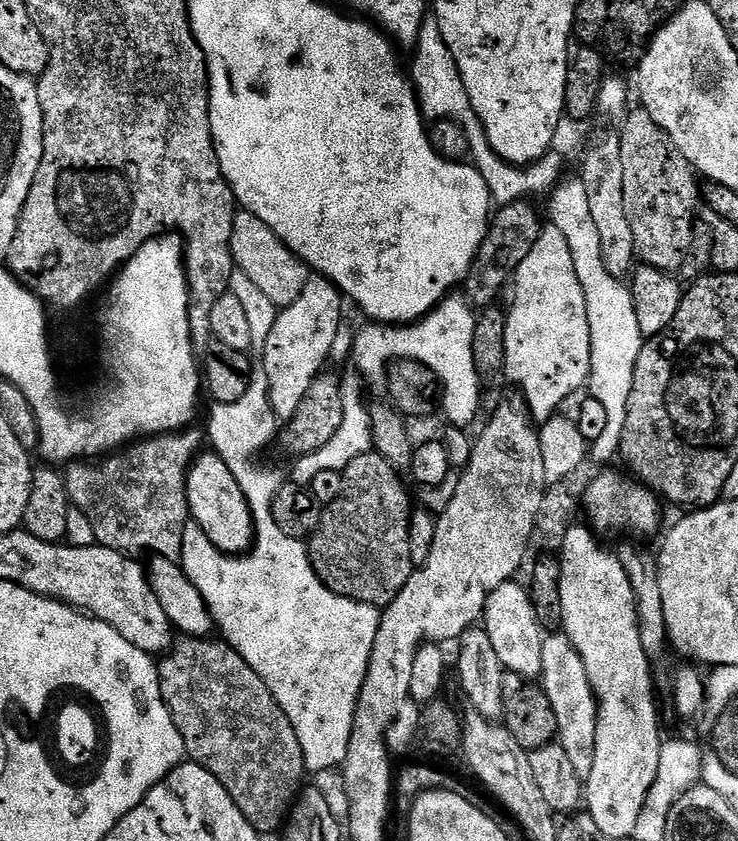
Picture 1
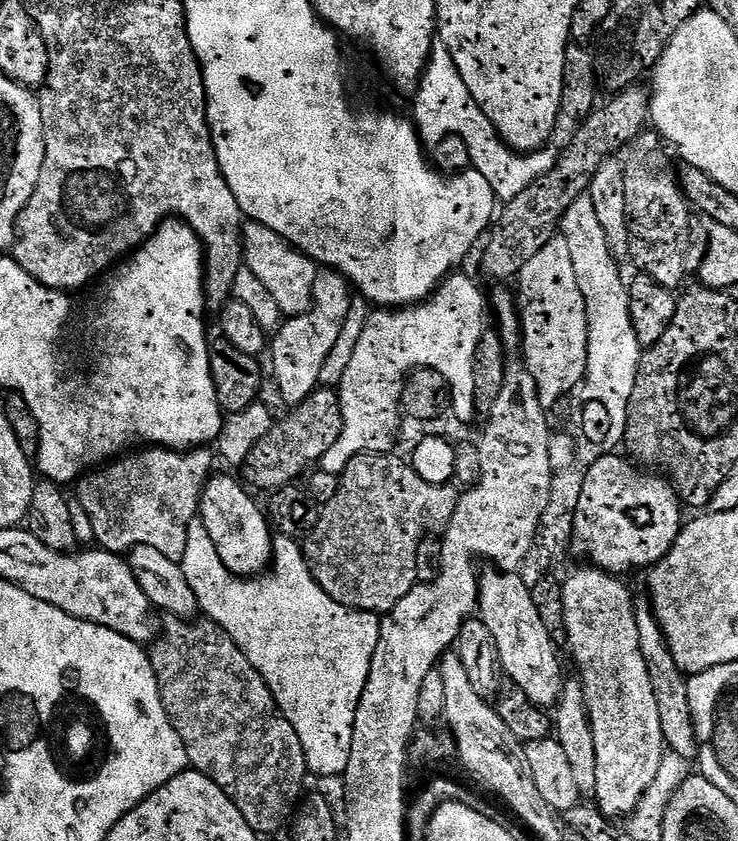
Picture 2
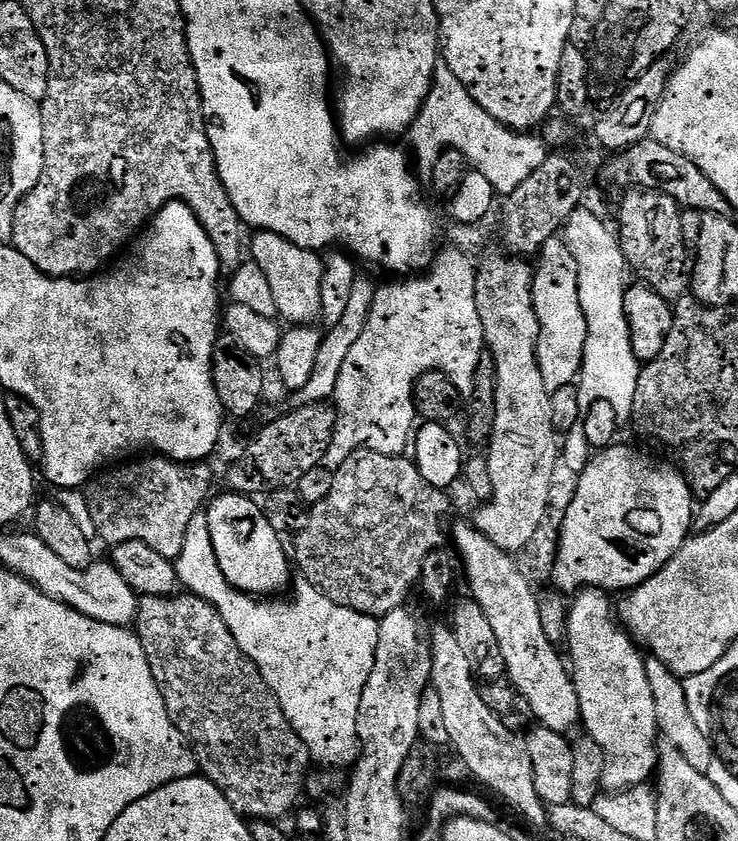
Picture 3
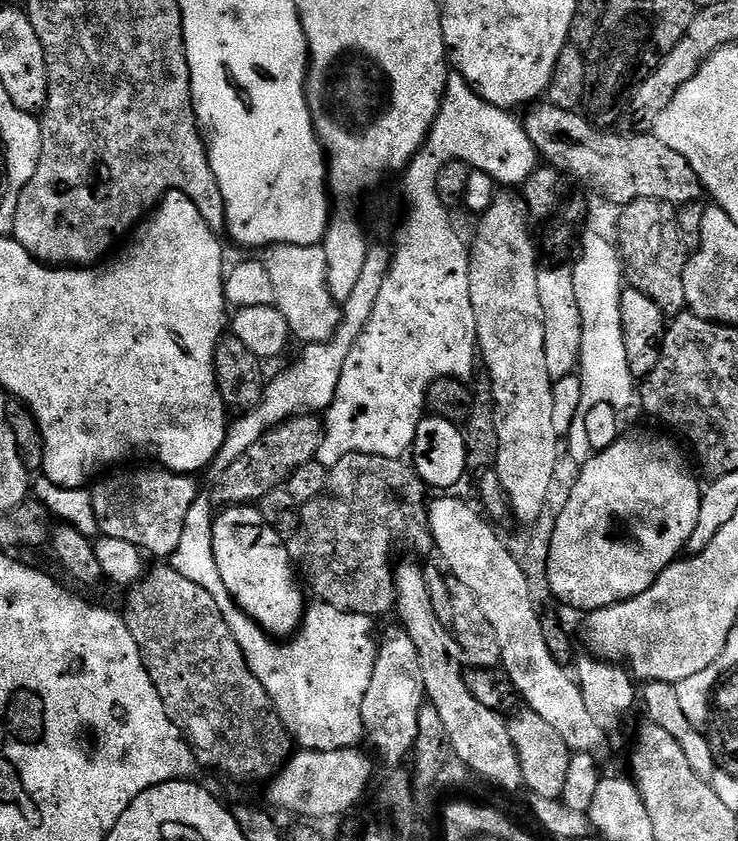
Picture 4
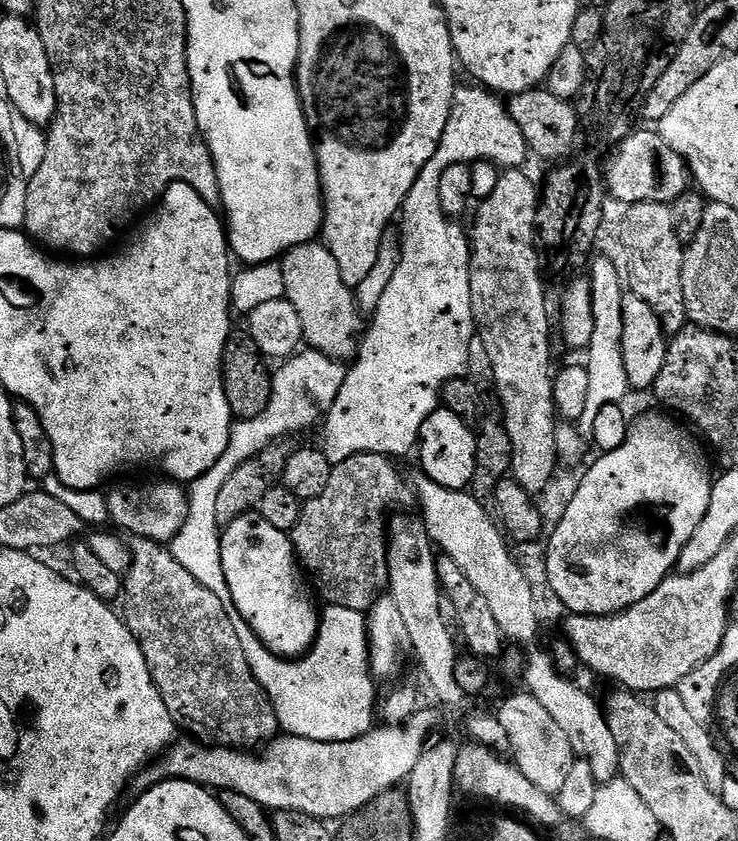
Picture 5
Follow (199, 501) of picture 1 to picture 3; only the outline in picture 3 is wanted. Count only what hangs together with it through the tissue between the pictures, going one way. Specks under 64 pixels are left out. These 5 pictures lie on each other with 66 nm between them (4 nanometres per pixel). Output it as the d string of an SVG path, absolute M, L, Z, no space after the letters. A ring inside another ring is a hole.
M225 491L223 495L217 500L215 497L207 505L206 523L210 530L210 542L214 542L218 566L222 574L226 574L226 582L234 585L239 592L246 592L257 598L283 593L280 591L287 586L288 579L290 584L294 568L290 563L289 549L287 552L280 541L283 540L281 533L276 532L274 526L270 526L263 507L253 497L230 491Z

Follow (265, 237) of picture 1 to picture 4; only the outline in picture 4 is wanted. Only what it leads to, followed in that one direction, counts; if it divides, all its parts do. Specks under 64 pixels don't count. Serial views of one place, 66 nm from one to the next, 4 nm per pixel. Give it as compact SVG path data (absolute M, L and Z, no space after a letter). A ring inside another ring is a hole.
M274 244L262 256L274 285L275 307L286 318L288 331L305 345L326 343L338 330L342 308L328 289L328 263L323 247Z

